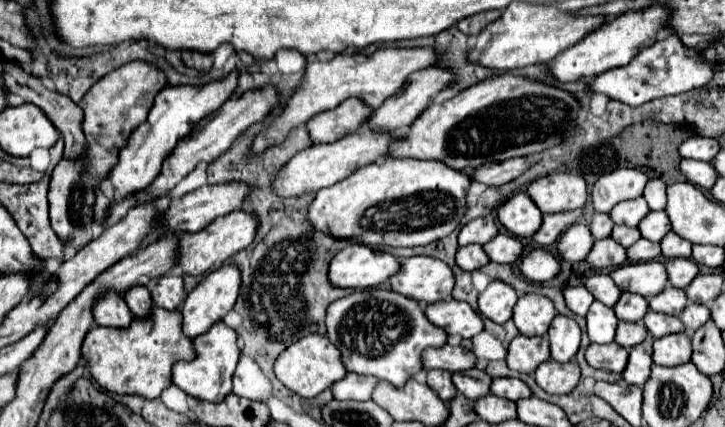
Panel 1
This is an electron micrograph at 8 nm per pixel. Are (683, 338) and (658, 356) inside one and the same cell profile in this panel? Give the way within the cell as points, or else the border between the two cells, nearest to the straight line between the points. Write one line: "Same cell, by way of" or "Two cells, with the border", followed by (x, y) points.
Same cell, by way of (680, 351)

